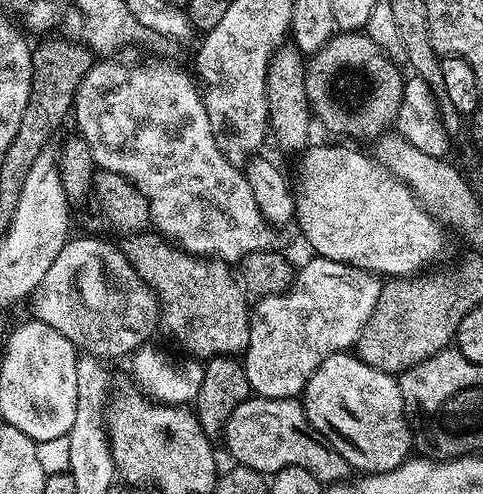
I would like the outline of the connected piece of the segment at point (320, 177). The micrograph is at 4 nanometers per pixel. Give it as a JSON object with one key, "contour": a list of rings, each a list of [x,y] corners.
{"contour":[[[335,144],[339,146],[315,146],[312,145],[310,149],[302,155],[303,167],[299,170],[299,182],[303,185],[303,198],[302,194],[296,197],[295,200],[295,217],[294,221],[299,222],[299,230],[303,233],[303,238],[312,246],[314,253],[321,258],[328,258],[329,260],[340,262],[343,265],[352,266],[355,269],[367,271],[376,276],[384,276],[388,279],[405,279],[405,272],[410,271],[413,275],[418,275],[422,266],[427,266],[439,253],[443,250],[443,230],[444,227],[440,225],[434,214],[423,205],[422,202],[416,197],[414,191],[410,189],[402,181],[387,170],[376,160],[370,153],[362,154],[359,150],[354,150],[354,145],[351,144]]]}

